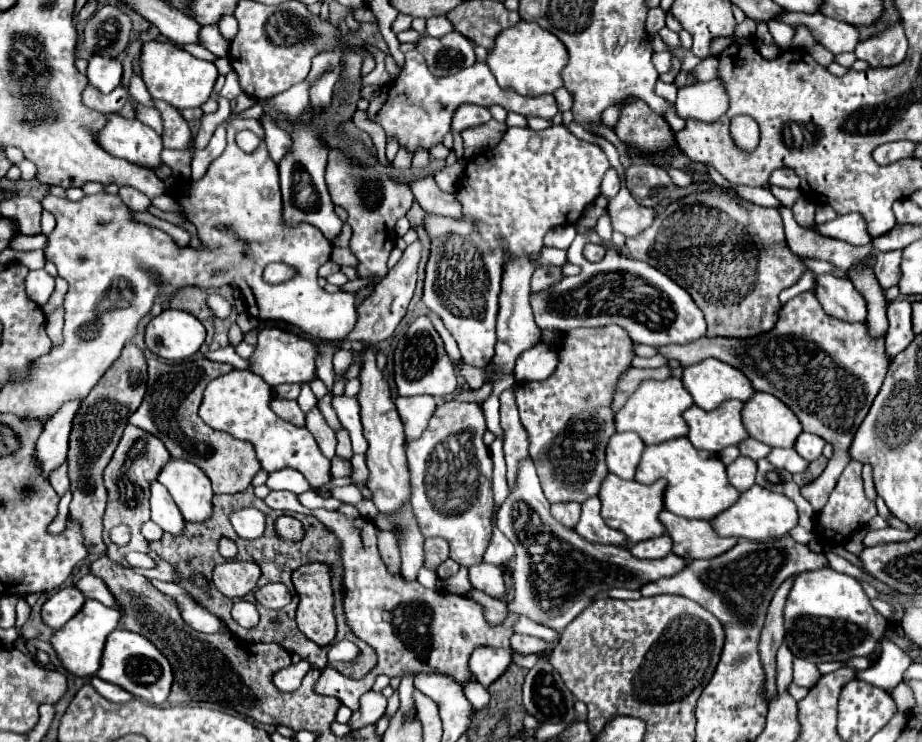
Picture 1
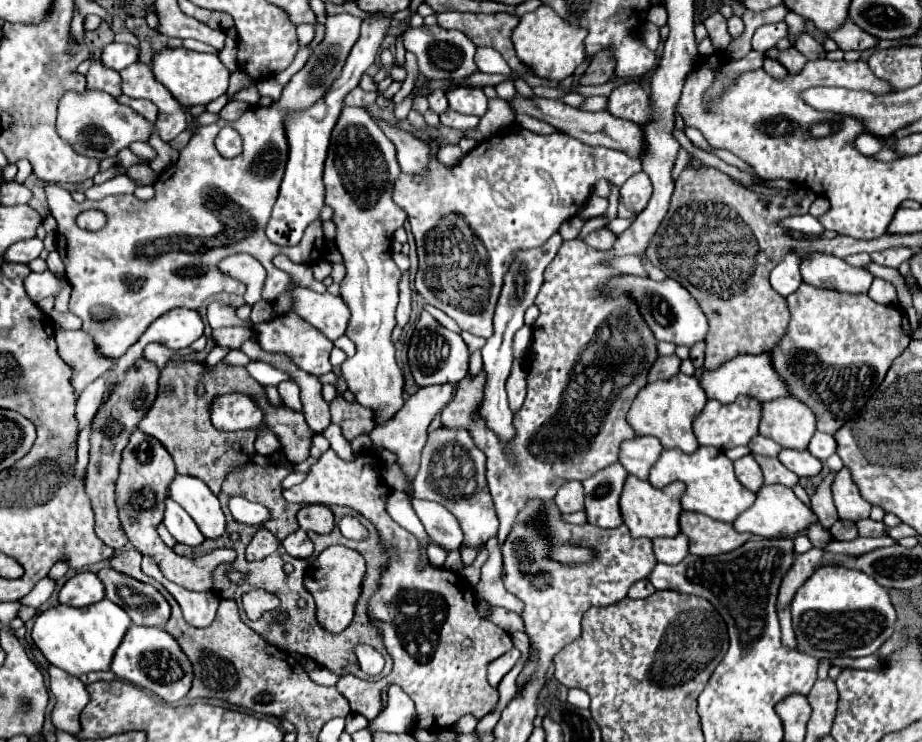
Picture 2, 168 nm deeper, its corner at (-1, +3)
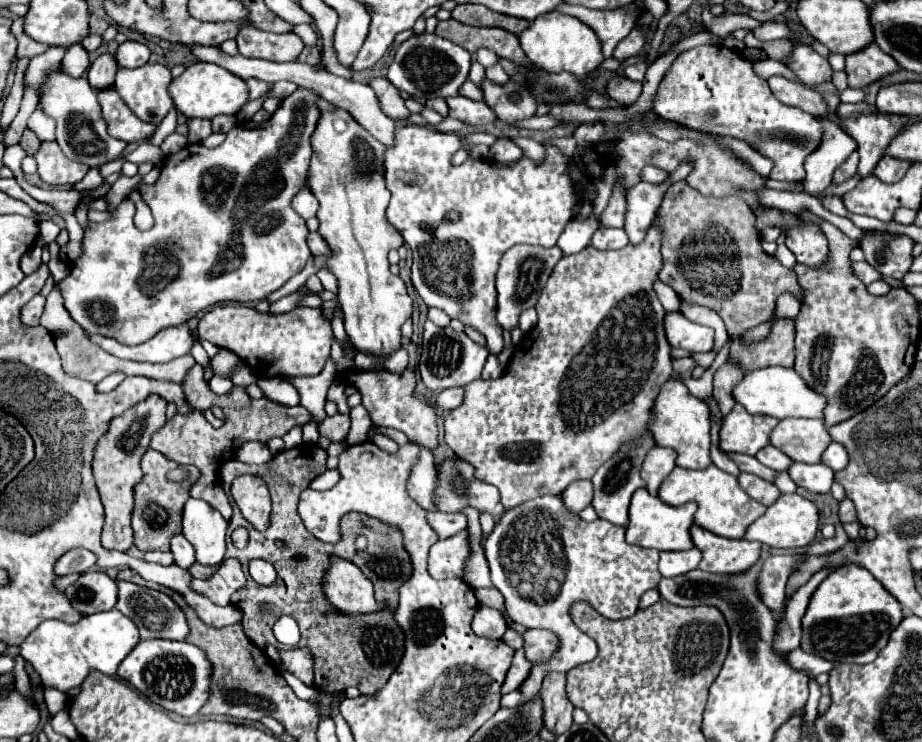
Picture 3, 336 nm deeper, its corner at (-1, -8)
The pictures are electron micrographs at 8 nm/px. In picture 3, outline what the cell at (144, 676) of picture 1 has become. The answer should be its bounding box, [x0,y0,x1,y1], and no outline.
[117,639,211,717]

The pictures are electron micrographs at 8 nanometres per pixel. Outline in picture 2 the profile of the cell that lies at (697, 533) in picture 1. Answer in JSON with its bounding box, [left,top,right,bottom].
[681,512,751,556]

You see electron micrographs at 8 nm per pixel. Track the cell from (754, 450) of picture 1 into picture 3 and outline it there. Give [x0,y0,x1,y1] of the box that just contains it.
[755,445,793,471]

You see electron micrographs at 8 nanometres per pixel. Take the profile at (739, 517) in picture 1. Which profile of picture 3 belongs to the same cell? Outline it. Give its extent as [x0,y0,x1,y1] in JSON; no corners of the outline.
[745,493,819,549]

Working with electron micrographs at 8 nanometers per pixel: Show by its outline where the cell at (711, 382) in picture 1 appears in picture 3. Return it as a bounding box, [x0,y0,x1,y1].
[733,367,825,419]

